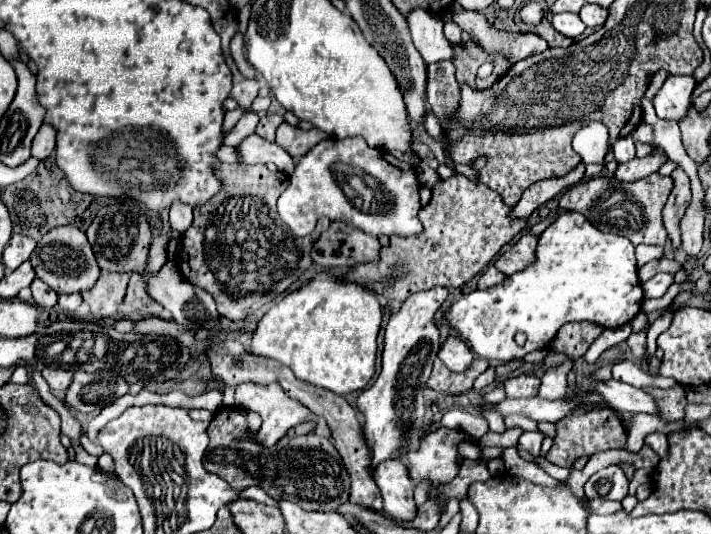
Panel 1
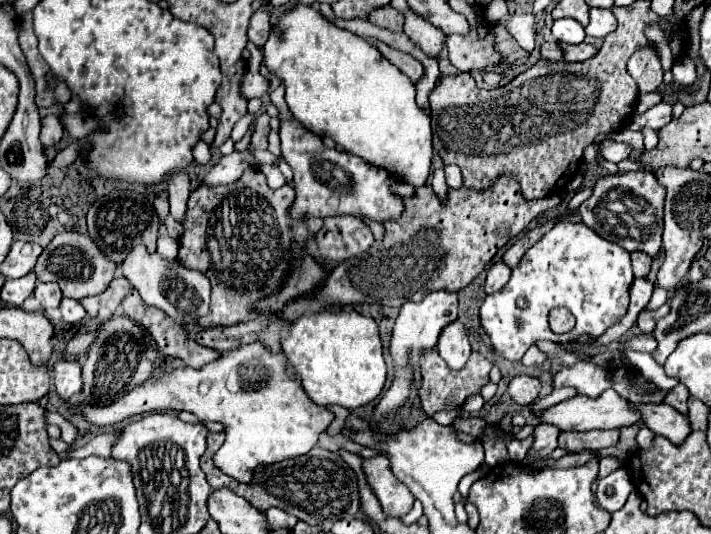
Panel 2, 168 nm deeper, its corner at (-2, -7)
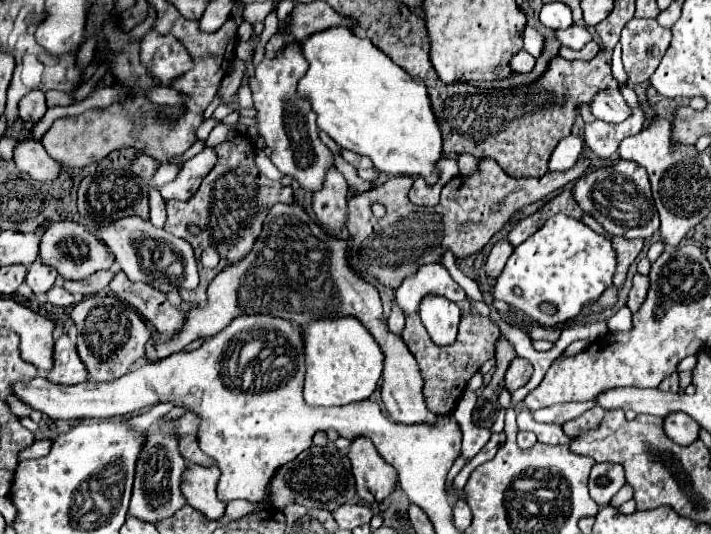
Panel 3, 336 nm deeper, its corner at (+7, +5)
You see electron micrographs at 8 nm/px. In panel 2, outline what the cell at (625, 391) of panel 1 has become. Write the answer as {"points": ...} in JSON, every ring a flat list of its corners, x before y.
{"points":[[631,404,631,408,637,408,637,412,643,414,641,424,647,424,653,434,665,436,673,444,681,444,691,432,687,416,667,404]]}

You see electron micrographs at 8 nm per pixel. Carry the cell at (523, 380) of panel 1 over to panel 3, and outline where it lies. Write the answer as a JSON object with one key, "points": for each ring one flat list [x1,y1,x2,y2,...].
{"points":[[516,358,506,372,506,390,516,392,530,380,530,376,532,376,532,364,524,358]]}

